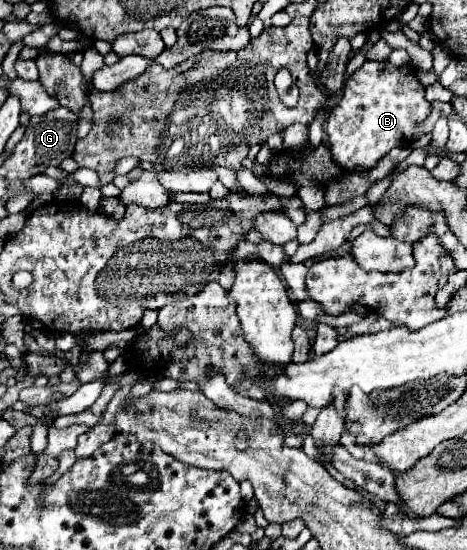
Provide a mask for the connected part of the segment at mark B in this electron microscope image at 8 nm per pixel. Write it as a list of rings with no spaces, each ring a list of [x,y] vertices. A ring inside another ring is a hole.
[[[364,62],[364,66],[350,76],[344,90],[344,98],[326,122],[332,158],[344,170],[356,166],[374,168],[396,144],[410,140],[416,124],[422,124],[432,110],[424,98],[424,86],[410,66],[398,68],[390,62]]]

